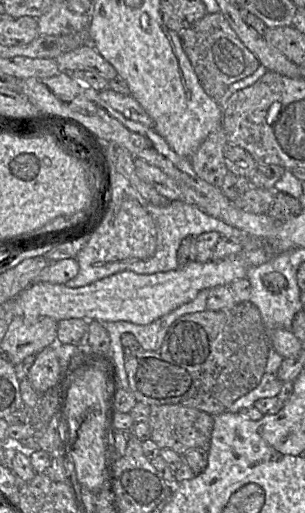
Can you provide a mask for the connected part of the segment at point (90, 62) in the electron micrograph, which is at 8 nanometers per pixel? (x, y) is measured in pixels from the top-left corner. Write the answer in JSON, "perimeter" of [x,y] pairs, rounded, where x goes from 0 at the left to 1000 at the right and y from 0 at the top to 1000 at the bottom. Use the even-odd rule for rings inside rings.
{"perimeter":[[[275,88],[210,103],[180,117],[200,142],[308,138],[354,158],[387,152],[380,135],[302,88]]]}

